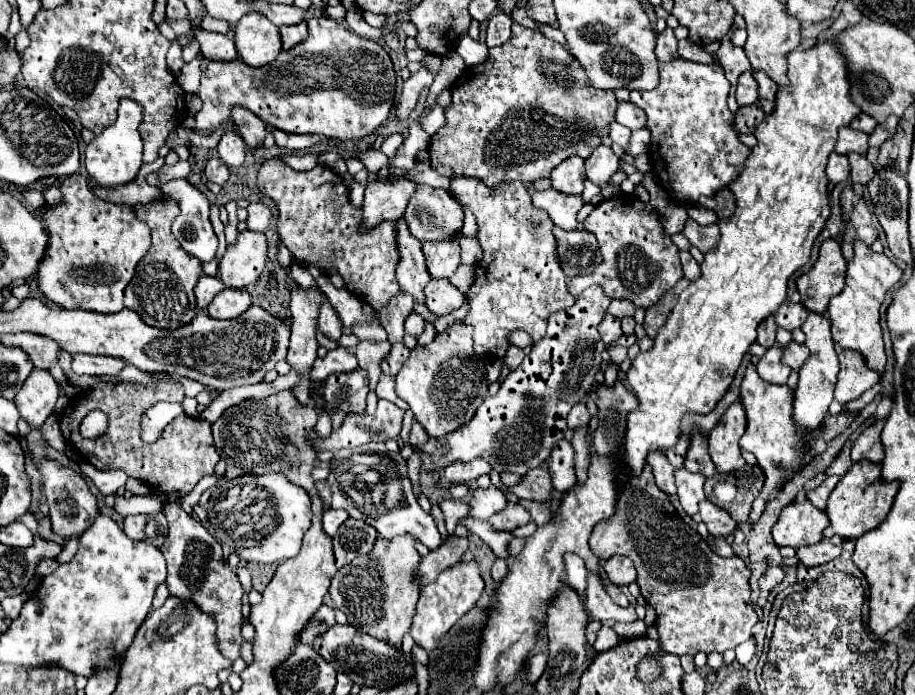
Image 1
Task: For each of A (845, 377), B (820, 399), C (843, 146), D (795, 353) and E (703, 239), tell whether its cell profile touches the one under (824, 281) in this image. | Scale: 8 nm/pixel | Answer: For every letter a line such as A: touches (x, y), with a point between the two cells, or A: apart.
A: apart
B: touches (817, 312)
C: apart
D: apart
E: apart

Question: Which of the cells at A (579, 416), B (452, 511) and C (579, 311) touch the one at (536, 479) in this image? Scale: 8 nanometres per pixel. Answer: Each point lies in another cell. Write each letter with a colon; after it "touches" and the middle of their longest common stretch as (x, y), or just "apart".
A: apart
B: apart
C: touches (533, 468)

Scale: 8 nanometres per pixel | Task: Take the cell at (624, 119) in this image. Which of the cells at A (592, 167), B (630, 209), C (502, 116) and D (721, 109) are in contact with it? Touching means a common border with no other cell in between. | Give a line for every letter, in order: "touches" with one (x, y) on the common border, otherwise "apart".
A: apart
B: apart
C: touches (615, 111)
D: touches (640, 109)

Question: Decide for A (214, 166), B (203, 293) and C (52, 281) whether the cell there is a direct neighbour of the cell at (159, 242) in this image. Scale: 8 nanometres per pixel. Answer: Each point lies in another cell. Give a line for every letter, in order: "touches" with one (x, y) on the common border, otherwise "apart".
A: apart
B: touches (194, 290)
C: touches (142, 256)

